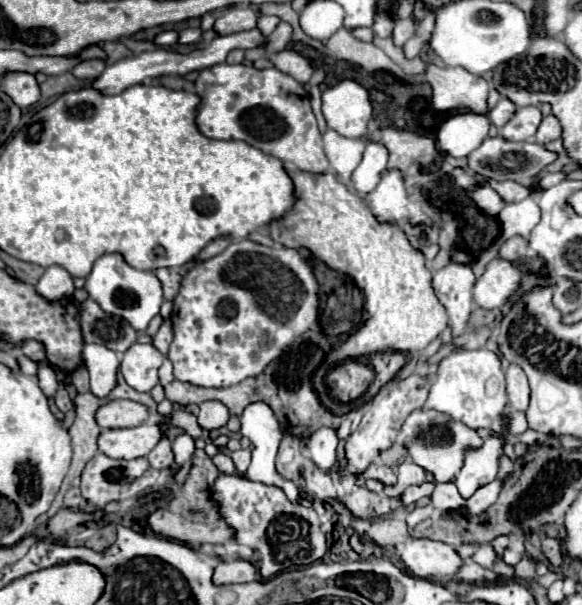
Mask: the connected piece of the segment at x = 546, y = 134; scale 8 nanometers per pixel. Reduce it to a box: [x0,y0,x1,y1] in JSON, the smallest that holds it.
[536,115,562,145]

